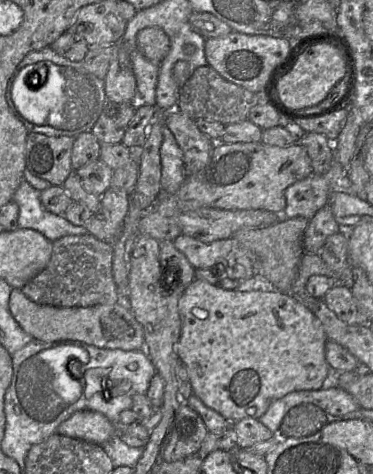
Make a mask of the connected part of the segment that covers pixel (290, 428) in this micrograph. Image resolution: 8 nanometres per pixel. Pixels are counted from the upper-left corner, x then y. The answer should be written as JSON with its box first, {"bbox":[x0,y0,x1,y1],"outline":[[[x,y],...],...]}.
{"bbox":[275,403,332,437],"outline":[[[301,403],[292,407],[284,416],[280,433],[275,434],[280,437],[305,437],[318,432],[323,428],[332,418],[319,406],[312,403]]]}

